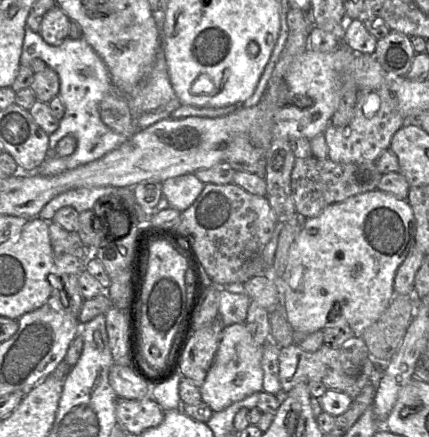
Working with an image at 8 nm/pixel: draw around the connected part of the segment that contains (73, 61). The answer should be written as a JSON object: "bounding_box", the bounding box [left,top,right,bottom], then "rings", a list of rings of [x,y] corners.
{"bounding_box":[20,26,128,176],"rings":[[[26,26],[20,62],[23,65],[30,65],[35,58],[42,59],[47,66],[52,68],[58,74],[59,96],[65,109],[63,117],[59,120],[58,128],[49,135],[49,149],[53,150],[58,142],[66,135],[73,136],[76,139],[76,147],[70,155],[64,157],[52,157],[49,155],[48,151],[47,158],[37,169],[37,172],[33,173],[38,173],[43,176],[51,176],[66,170],[74,169],[80,165],[84,165],[103,157],[108,152],[118,148],[128,138],[113,131],[101,120],[99,104],[103,97],[113,92],[118,94],[121,93],[113,85],[105,63],[83,37],[79,39],[71,39],[67,37],[60,45],[50,45],[42,38],[40,33],[34,32]]]}

